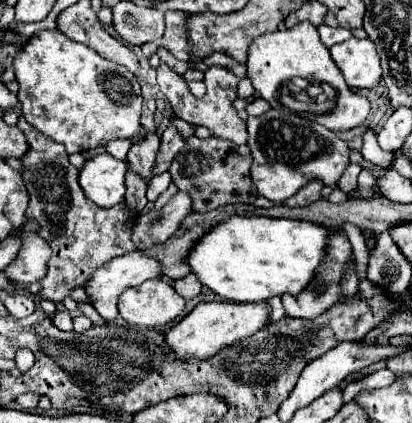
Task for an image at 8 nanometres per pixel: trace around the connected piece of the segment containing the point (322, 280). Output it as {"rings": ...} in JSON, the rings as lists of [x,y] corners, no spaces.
{"rings":[[[335,232],[329,240],[329,252],[325,264],[321,264],[321,272],[317,272],[317,280],[313,280],[313,284],[309,284],[301,296],[281,298],[287,316],[317,318],[327,312],[337,302],[337,280],[341,280],[341,272],[349,256],[353,256],[349,240]]]}

